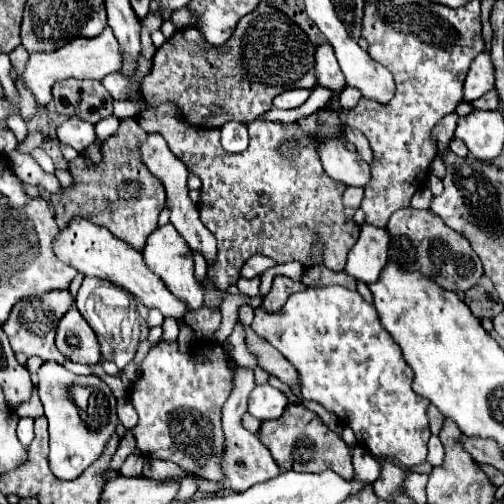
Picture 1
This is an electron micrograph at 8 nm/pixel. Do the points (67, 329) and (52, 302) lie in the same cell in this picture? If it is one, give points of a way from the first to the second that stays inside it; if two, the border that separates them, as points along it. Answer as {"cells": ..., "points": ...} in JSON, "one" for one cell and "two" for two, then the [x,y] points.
{"cells":"two","points":[[74,305],[67,311],[67,314],[62,316],[61,322],[58,324],[55,345],[68,360],[84,365],[93,365]]}

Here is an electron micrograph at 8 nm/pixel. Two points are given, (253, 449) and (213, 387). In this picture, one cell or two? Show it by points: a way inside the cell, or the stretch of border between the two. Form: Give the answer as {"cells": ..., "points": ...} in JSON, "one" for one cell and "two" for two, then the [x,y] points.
{"cells":"two","points":[[223,482],[221,457],[224,449],[224,431],[221,425],[221,411],[234,389],[235,369],[237,368]]}

